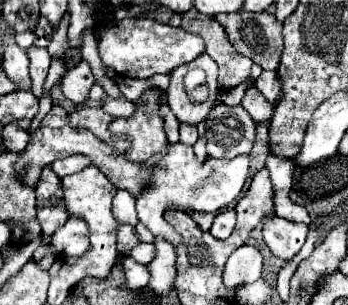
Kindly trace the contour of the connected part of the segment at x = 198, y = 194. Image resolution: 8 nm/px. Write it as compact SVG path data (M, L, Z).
M180 141L174 145L168 145L168 151L160 155L158 165L152 169L150 179L146 181L144 189L136 197L136 211L138 219L152 231L156 239L164 239L174 249L182 247L182 237L174 233L172 225L164 219L164 209L168 205L188 209L188 211L220 211L226 209L242 191L250 171L250 159L248 155L238 155L230 161L206 157L204 161L198 161L194 147L182 145Z

